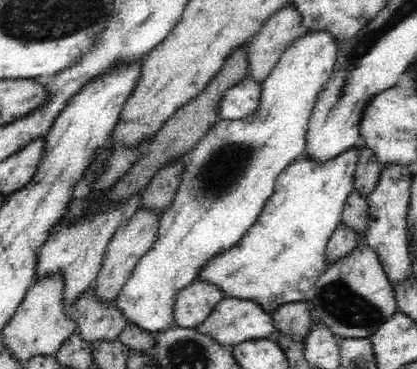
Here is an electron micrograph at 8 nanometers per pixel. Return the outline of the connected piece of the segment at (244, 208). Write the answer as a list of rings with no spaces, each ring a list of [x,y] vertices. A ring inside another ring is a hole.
[[[305,32],[305,34],[300,38],[297,38],[296,41],[284,51],[283,56],[278,60],[273,71],[270,71],[267,79],[262,81],[261,99],[258,100],[258,107],[255,108],[250,115],[247,115],[245,119],[225,119],[220,120],[218,123],[215,122],[213,127],[210,127],[209,131],[197,141],[193,149],[183,156],[183,161],[185,162],[184,173],[177,189],[177,193],[174,195],[173,203],[170,204],[169,209],[163,211],[163,217],[160,219],[159,237],[152,245],[152,250],[147,251],[147,253],[141,257],[141,260],[134,268],[130,279],[126,281],[119,296],[115,297],[116,305],[118,305],[120,311],[124,313],[125,318],[127,318],[127,325],[135,324],[137,327],[153,333],[155,336],[172,327],[174,324],[174,305],[177,300],[178,292],[197,281],[200,277],[201,270],[203,270],[209,262],[212,262],[217,255],[232,250],[232,247],[236,246],[240,239],[248,233],[252,223],[260,217],[264,205],[268,202],[269,197],[271,197],[271,194],[274,192],[276,179],[279,177],[279,174],[287,168],[288,165],[297,161],[300,155],[306,154],[306,129],[310,122],[310,115],[315,107],[319,92],[329,79],[329,76],[333,73],[334,62],[337,60],[338,55],[338,46],[337,42],[334,41],[333,37],[330,37],[329,33]]]

